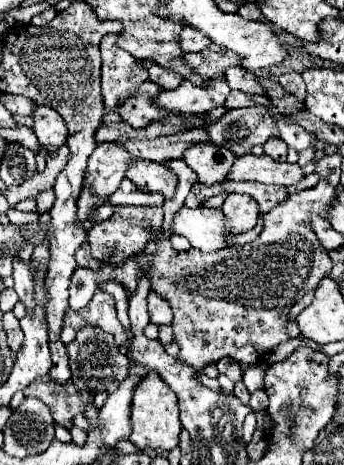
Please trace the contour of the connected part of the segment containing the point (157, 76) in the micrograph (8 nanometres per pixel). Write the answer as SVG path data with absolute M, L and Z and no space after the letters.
M146 61L146 69L150 73L150 81L164 87L164 89L176 89L184 81L182 75L178 75L172 69L164 69L162 65L158 65L154 61Z

